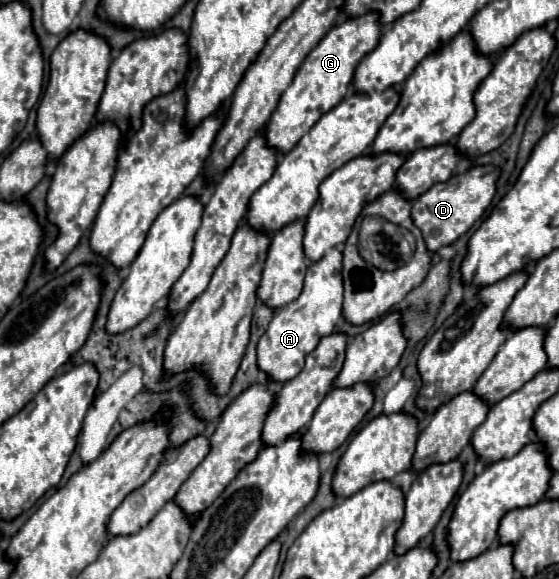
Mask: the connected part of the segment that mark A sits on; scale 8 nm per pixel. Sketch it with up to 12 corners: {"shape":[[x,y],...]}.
{"shape":[[342,251],[308,267],[298,299],[258,341],[258,367],[286,383],[342,315]]}

